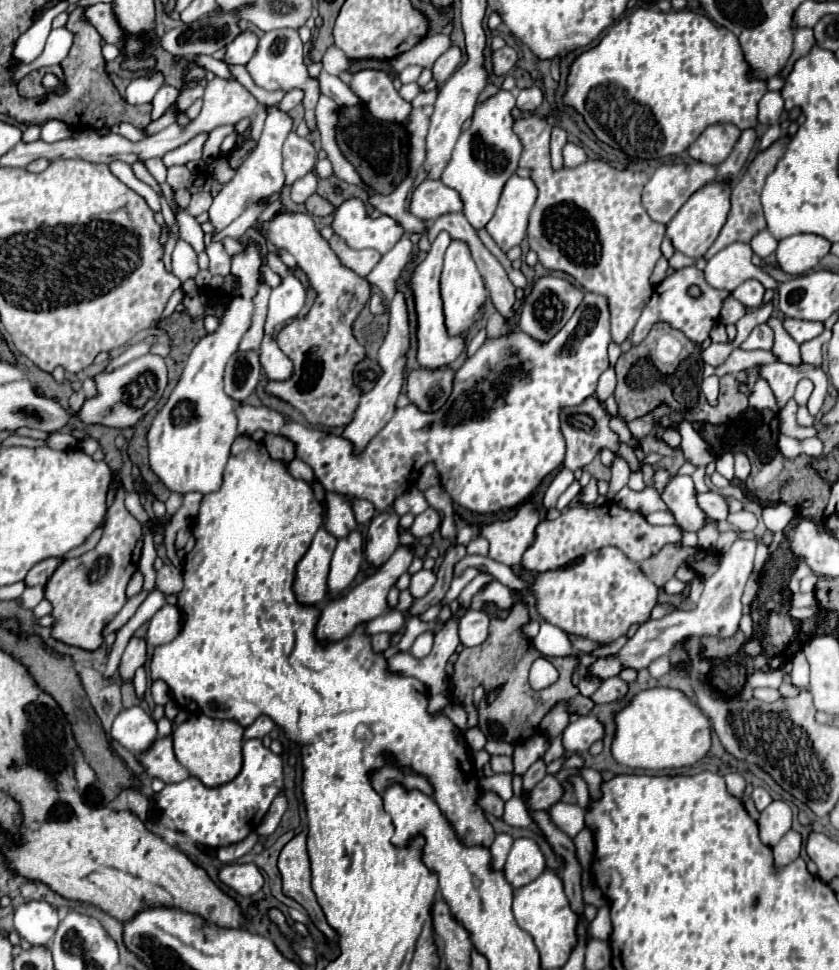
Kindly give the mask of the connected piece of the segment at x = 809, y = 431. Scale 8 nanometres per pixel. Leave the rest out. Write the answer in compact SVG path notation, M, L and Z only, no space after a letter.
M790 400L782 410L780 410L780 432L792 436L792 438L812 438L818 436L816 428L800 428L796 426L796 408L798 404L794 400Z

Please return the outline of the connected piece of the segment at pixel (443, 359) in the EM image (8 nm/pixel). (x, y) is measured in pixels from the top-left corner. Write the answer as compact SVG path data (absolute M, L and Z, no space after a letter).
M440 232L438 238L432 242L430 252L426 254L426 258L422 262L416 264L412 276L406 280L406 286L412 292L414 298L414 306L416 306L416 338L418 338L418 364L424 368L442 368L452 364L464 350L466 350L466 336L458 334L454 338L450 338L444 318L442 318L442 296L440 296L440 272L442 272L442 258L444 252L450 244L450 236L446 232Z

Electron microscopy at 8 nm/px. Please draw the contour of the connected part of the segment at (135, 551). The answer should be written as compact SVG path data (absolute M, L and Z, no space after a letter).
M124 490L118 492L112 508L108 510L102 540L90 552L78 558L66 558L48 578L44 598L52 604L52 638L88 652L104 644L106 624L122 610L126 602L126 584L138 568L142 550L142 526L124 506Z

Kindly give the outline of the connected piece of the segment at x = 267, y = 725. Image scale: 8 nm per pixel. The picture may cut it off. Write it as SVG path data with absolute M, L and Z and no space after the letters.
M258 716L258 718L254 720L254 724L246 728L244 738L246 738L246 740L250 740L250 738L264 738L266 734L270 734L270 730L272 730L274 726L276 726L276 724L274 724L268 716Z

